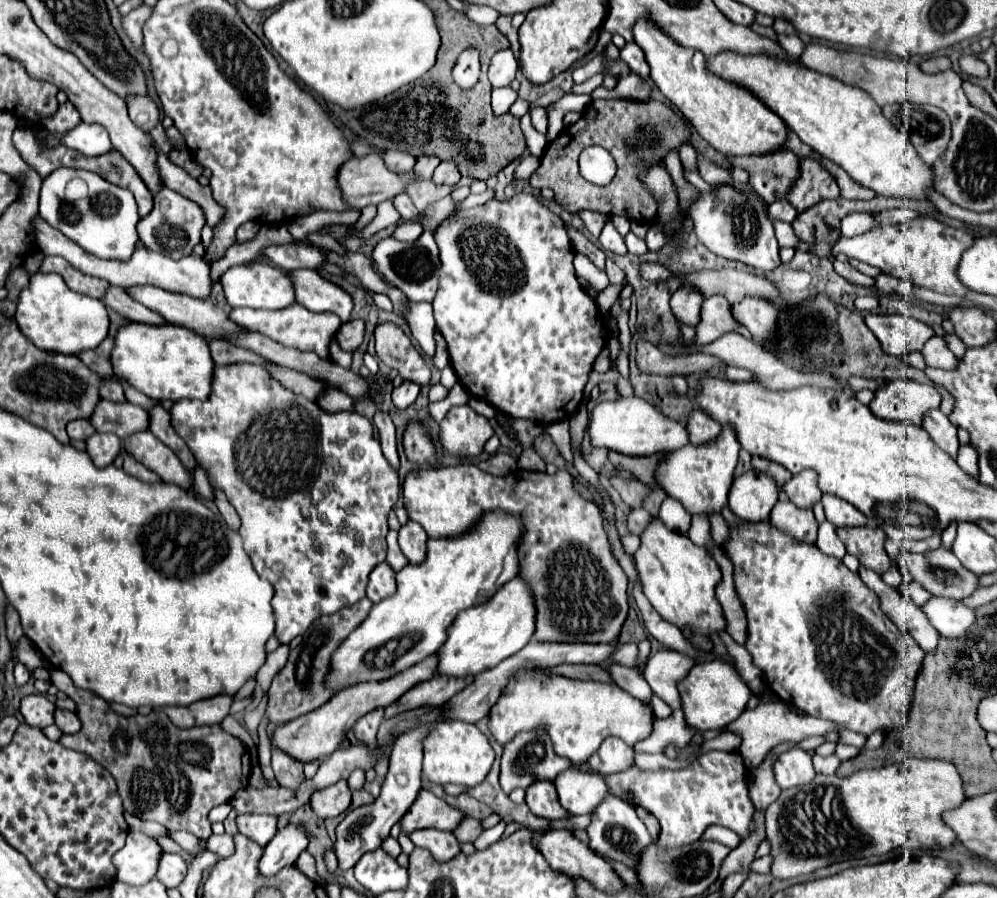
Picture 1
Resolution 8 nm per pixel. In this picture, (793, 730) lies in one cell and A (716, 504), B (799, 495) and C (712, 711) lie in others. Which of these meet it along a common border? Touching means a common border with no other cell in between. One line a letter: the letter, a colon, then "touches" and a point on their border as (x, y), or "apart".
A: apart
B: apart
C: touches (735, 719)

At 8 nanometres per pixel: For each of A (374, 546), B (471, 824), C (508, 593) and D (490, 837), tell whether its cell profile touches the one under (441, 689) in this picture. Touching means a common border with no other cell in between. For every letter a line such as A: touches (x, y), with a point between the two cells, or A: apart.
A: apart
B: apart
C: touches (453, 677)
D: apart

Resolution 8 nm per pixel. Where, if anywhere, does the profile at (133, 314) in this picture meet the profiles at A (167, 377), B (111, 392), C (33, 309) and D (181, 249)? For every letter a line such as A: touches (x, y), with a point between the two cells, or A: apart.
A: touches (146, 322)
B: apart
C: touches (105, 305)
D: apart

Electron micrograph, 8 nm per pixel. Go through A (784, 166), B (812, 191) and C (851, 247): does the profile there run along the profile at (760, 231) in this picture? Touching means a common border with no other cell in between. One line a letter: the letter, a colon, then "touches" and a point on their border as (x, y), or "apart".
A: touches (757, 196)
B: apart
C: apart

